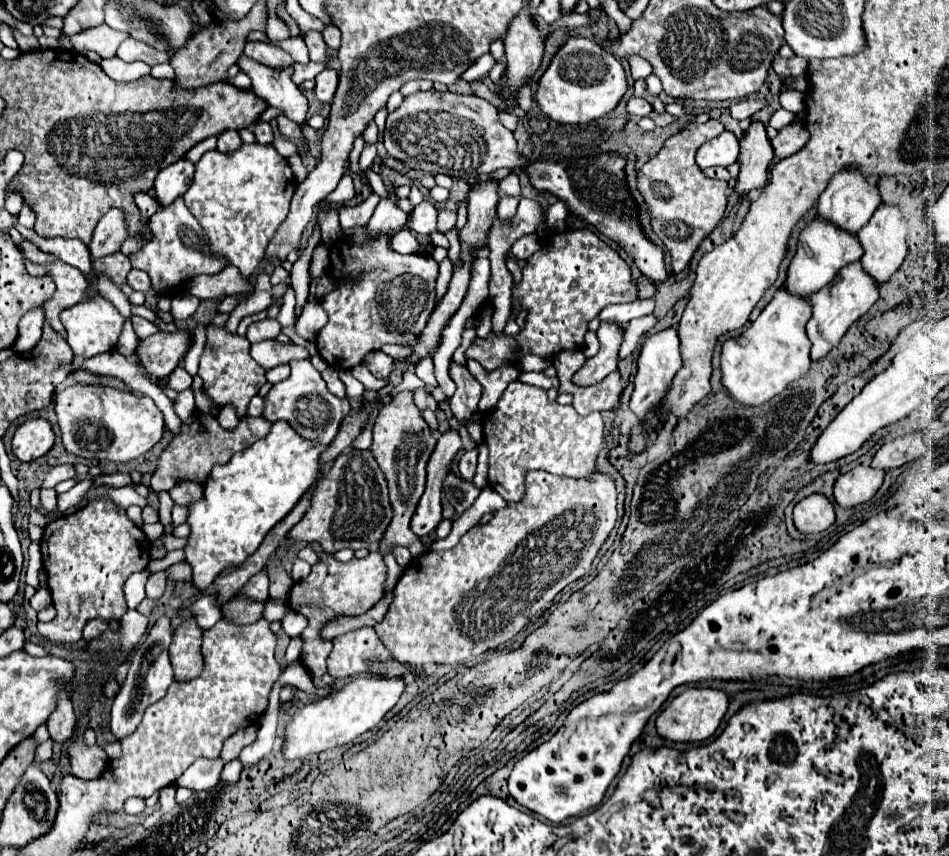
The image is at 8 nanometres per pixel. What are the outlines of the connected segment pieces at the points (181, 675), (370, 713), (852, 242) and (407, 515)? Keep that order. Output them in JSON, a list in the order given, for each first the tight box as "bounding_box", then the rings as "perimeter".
[{"bounding_box":[169,622,203,682],"perimeter":[[[181,622],[173,632],[173,642],[169,646],[169,658],[175,670],[175,680],[185,682],[193,680],[203,670],[203,656],[201,656],[201,638],[203,630],[197,622]]]},{"bounding_box":[283,674,405,760],"perimeter":[[[359,674],[341,690],[325,696],[321,700],[309,702],[291,716],[285,728],[283,738],[283,758],[285,760],[303,760],[309,754],[319,754],[337,746],[353,742],[357,736],[373,730],[383,716],[397,704],[401,692],[405,690],[405,680],[401,678],[377,678],[373,674]]]},{"bounding_box":[785,216,863,296],"perimeter":[[[815,216],[815,220],[807,222],[799,234],[797,254],[793,256],[793,260],[789,264],[785,284],[795,294],[811,296],[821,286],[827,286],[837,276],[837,270],[841,270],[843,266],[847,266],[851,262],[857,262],[861,256],[863,256],[863,246],[853,234],[849,234],[847,230],[841,230],[833,222],[823,220],[821,216]]]},{"bounding_box":[371,391,437,558],"perimeter":[[[402,391],[389,404],[381,406],[375,426],[373,426],[371,452],[389,482],[389,496],[391,496],[391,504],[393,504],[393,522],[389,524],[389,528],[379,544],[381,550],[387,550],[393,546],[409,546],[413,558],[423,556],[427,552],[427,548],[411,532],[409,522],[411,522],[417,502],[425,490],[425,476],[427,476],[425,466],[429,462],[431,452],[435,450],[435,444],[437,444],[437,438],[431,432],[431,428],[427,426],[427,422],[423,420],[421,410],[414,403],[413,391]]]}]

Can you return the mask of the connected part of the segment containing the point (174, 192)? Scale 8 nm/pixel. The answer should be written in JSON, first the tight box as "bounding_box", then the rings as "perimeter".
{"bounding_box":[155,158,195,206],"perimeter":[[[181,158],[171,166],[163,168],[155,180],[155,194],[159,204],[165,206],[171,204],[177,196],[183,196],[193,180],[193,174],[195,174],[195,164],[189,162],[187,158]]]}

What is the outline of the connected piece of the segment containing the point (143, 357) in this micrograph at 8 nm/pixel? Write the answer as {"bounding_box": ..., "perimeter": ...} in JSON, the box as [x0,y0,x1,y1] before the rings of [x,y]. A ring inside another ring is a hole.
{"bounding_box":[139,328,193,378],"perimeter":[[[187,328],[177,332],[157,332],[139,344],[139,366],[147,376],[167,378],[183,360],[193,336]]]}

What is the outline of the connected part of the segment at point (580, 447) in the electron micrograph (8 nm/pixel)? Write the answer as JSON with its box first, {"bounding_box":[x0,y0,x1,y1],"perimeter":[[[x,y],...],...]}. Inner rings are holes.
{"bounding_box":[483,380,603,502],"perimeter":[[[515,380],[507,386],[499,404],[483,416],[483,440],[489,448],[489,486],[507,502],[519,502],[525,494],[527,470],[545,470],[565,478],[589,478],[595,470],[595,460],[603,442],[603,420],[601,414],[579,416],[571,404],[561,406],[557,402],[549,402],[545,390]]]}

